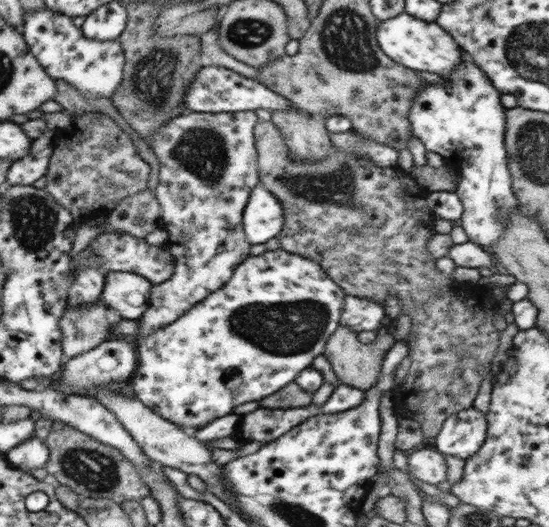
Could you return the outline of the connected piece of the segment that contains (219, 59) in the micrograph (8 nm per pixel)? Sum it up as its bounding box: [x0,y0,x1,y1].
[199,30,258,80]

